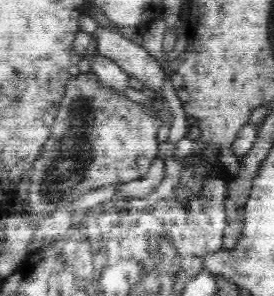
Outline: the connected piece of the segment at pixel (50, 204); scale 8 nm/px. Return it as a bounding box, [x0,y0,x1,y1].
[23,72,162,223]

